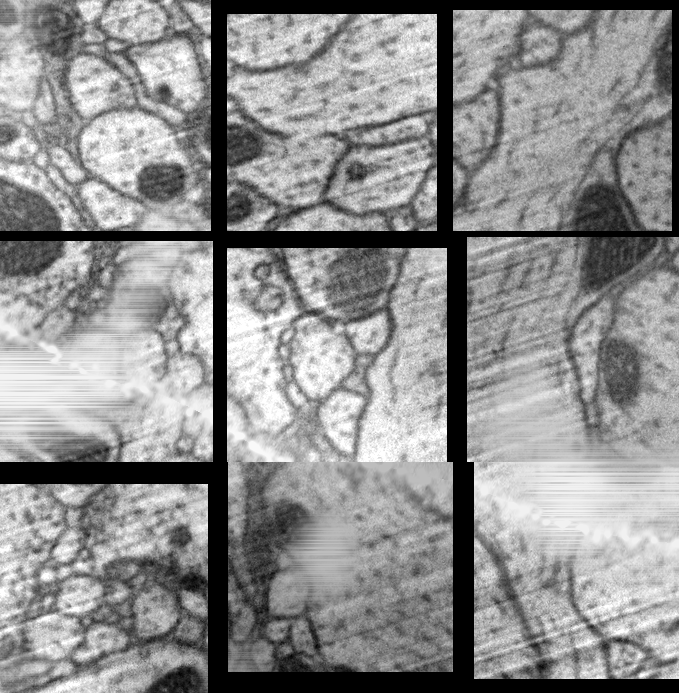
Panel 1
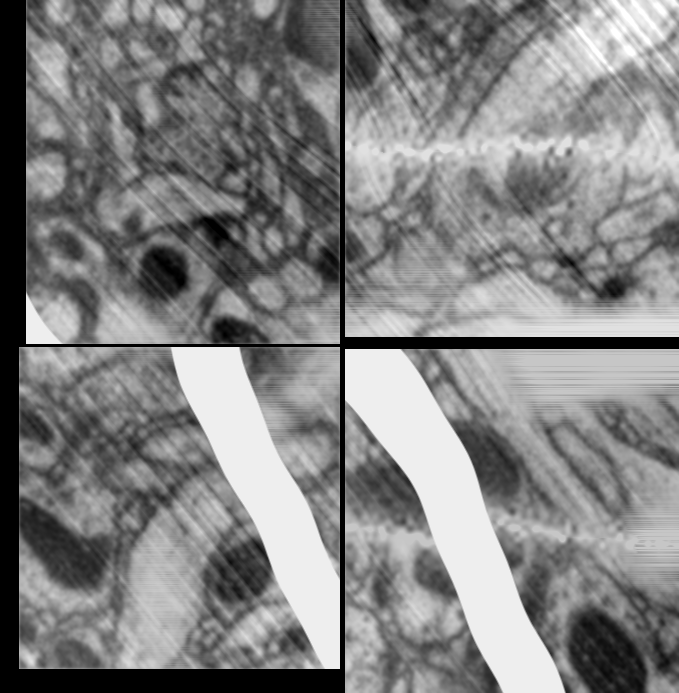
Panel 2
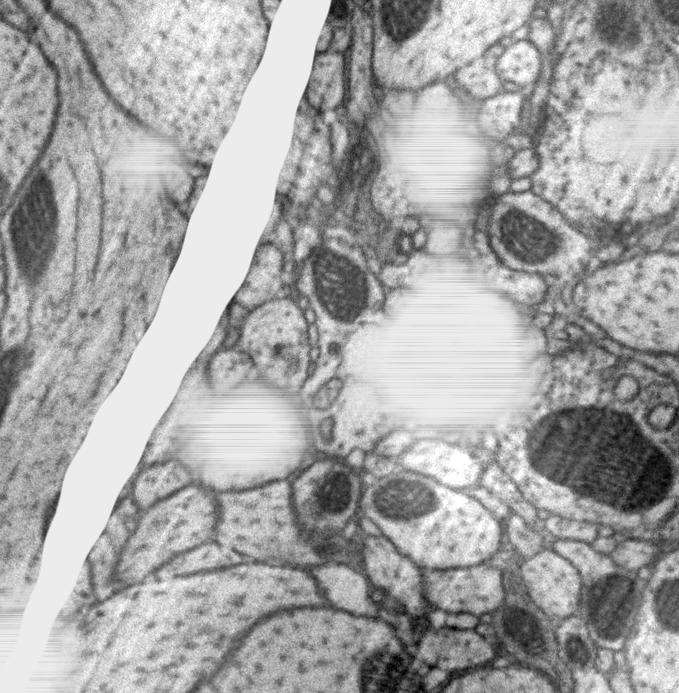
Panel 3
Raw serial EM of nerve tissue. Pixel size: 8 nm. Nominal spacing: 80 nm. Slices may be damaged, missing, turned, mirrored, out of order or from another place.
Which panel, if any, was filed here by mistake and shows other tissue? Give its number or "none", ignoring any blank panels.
2

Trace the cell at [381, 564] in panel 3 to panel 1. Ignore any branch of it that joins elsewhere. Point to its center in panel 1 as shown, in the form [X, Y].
[169, 70]

